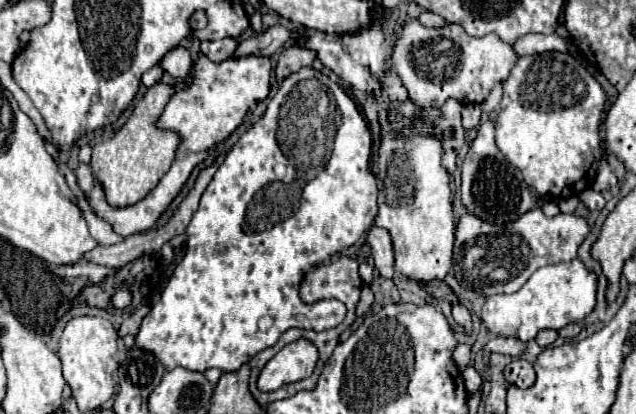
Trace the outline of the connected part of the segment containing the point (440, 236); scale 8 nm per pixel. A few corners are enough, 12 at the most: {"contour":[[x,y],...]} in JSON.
{"contour":[[383,119],[377,227],[395,269],[443,279],[455,219],[441,141]]}

